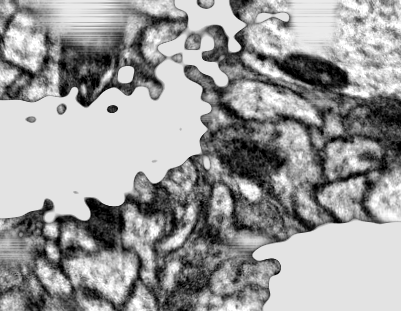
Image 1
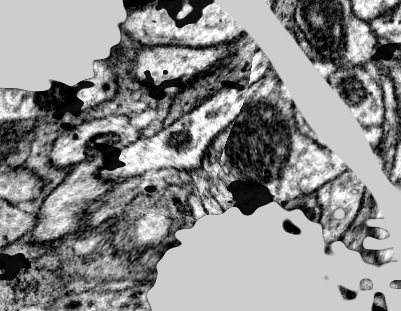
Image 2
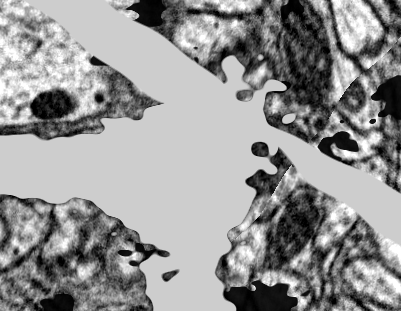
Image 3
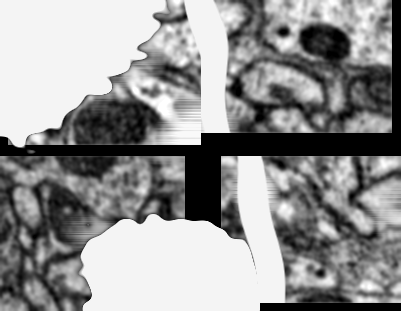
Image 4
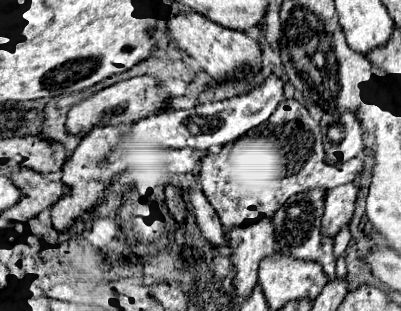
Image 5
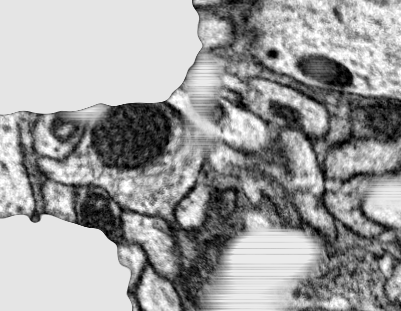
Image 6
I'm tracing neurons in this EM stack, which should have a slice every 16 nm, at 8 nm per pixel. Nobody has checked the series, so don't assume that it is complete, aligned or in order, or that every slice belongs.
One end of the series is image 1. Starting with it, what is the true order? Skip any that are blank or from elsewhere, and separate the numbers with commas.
1, 4, 5, 6, 3, 2

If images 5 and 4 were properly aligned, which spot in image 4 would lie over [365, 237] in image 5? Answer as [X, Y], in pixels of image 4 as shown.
[3, 239]

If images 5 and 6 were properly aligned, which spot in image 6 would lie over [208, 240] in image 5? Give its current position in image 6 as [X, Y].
[196, 229]

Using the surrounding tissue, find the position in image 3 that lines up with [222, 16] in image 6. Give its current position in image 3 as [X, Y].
[183, 20]

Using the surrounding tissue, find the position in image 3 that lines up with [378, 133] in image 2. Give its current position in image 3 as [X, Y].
[378, 137]

